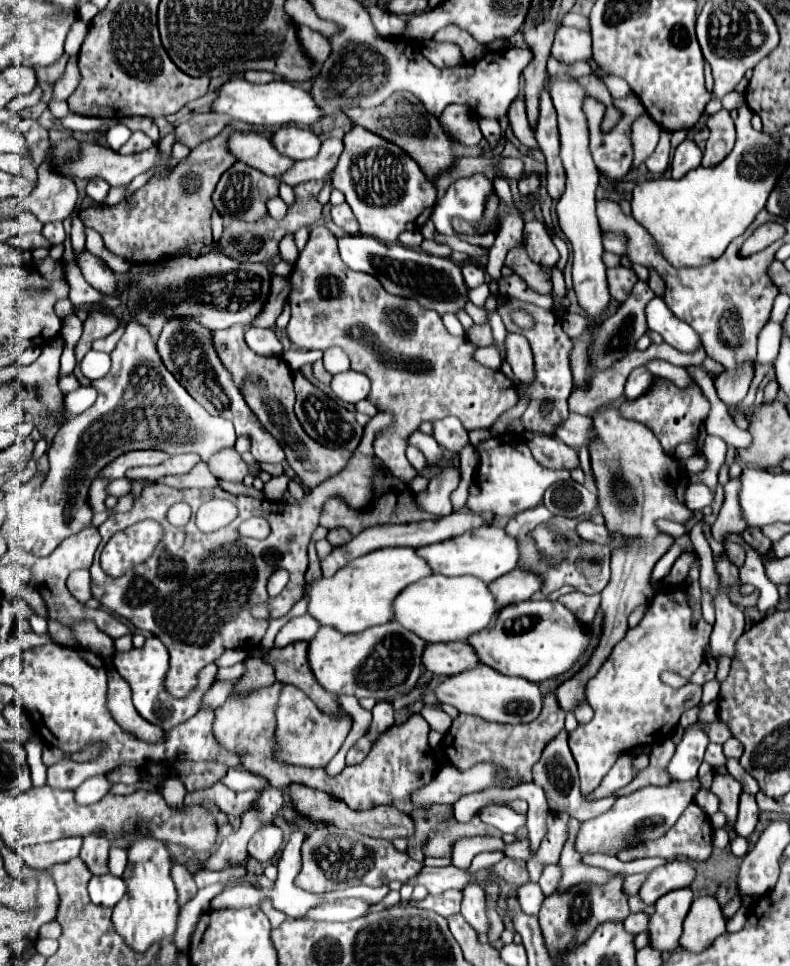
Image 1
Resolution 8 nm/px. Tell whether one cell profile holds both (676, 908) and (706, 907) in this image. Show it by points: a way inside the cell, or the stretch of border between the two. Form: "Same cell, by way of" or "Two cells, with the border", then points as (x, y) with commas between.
Two cells, with the border (679, 948), (679, 941), (683, 934), (683, 923), (686, 919), (686, 916), (688, 915), (688, 912), (690, 911), (690, 908), (692, 907), (693, 899)

